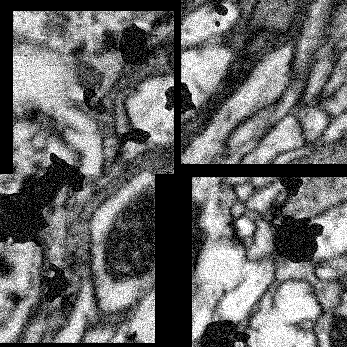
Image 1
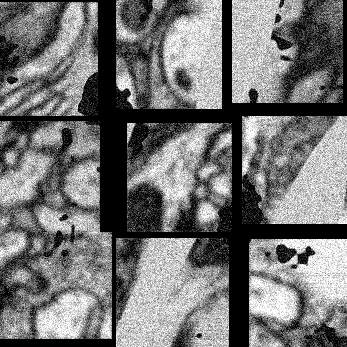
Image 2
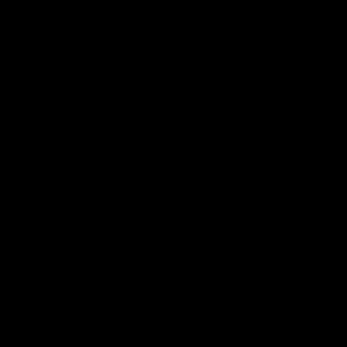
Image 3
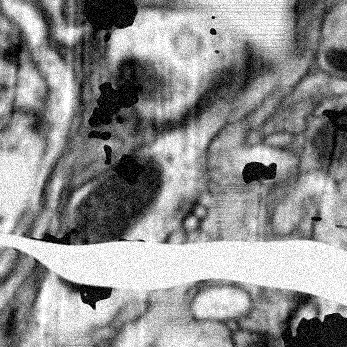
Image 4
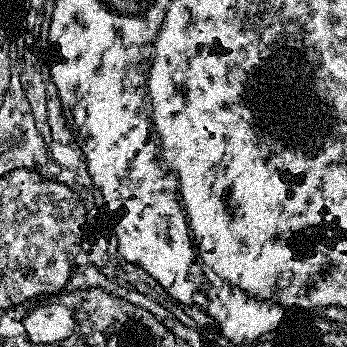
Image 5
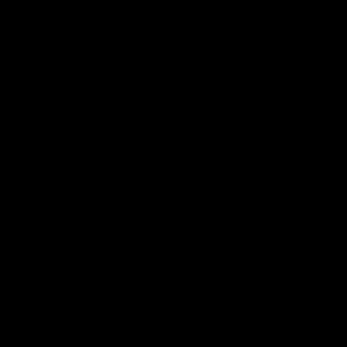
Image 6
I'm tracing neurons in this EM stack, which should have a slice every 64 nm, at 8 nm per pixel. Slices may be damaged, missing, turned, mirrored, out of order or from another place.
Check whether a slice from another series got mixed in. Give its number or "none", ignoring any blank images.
5

